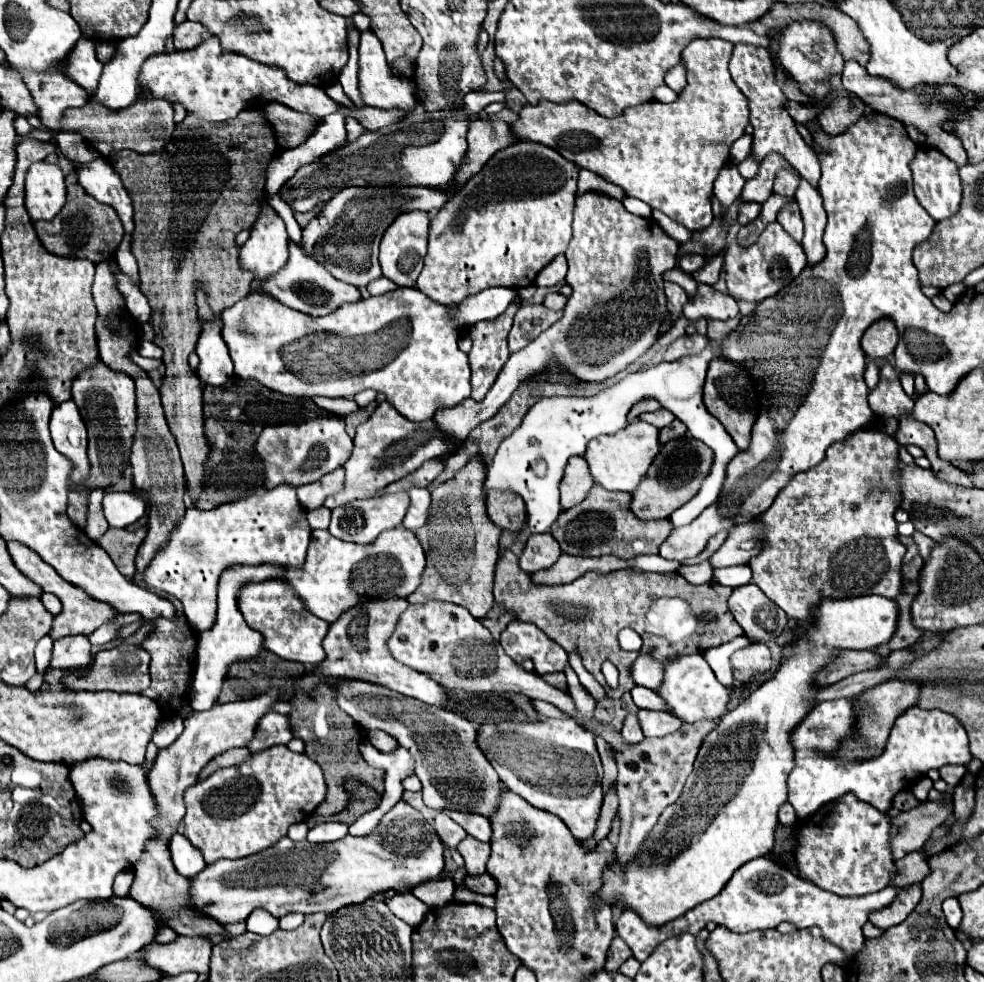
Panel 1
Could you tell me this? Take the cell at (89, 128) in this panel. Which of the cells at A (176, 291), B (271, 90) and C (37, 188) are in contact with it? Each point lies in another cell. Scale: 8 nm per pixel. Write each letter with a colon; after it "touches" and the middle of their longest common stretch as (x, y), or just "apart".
A: touches (145, 152)
B: touches (156, 96)
C: apart

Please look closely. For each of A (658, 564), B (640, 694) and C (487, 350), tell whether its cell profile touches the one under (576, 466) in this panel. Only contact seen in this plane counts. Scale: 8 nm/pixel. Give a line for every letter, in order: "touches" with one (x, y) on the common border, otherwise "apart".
A: apart
B: apart
C: apart

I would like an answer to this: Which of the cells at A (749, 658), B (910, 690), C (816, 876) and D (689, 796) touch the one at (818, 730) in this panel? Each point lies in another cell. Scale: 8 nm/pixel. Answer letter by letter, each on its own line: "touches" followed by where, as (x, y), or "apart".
A: apart
B: touches (858, 734)
C: touches (838, 798)
D: touches (794, 750)

